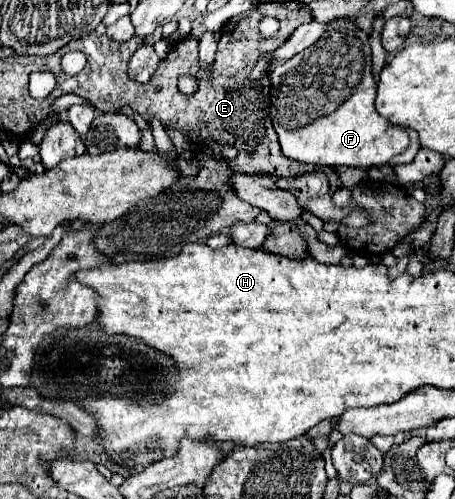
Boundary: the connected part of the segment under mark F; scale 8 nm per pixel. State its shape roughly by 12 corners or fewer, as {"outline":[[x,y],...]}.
{"outline":[[332,20],[270,70],[282,152],[408,164],[412,128],[376,112],[368,36]]}

